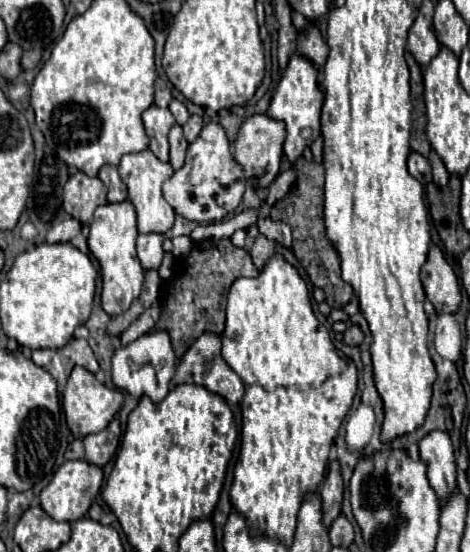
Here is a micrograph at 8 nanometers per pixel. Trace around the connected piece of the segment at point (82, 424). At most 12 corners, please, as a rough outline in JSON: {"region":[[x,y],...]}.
{"region":[[74,367],[62,393],[76,437],[104,431],[122,393]]}

